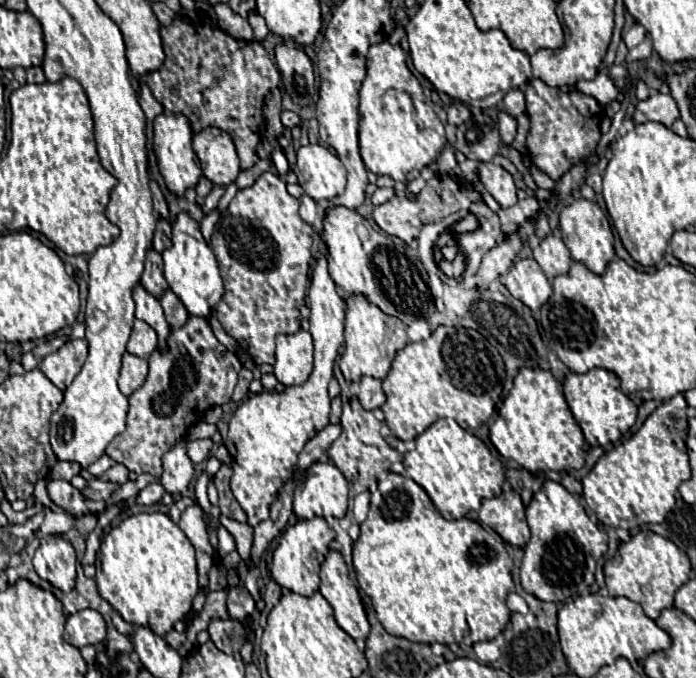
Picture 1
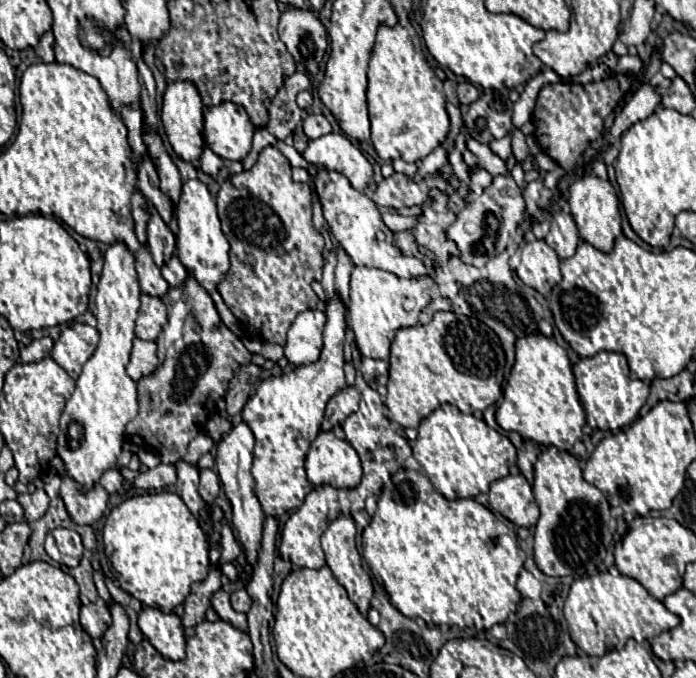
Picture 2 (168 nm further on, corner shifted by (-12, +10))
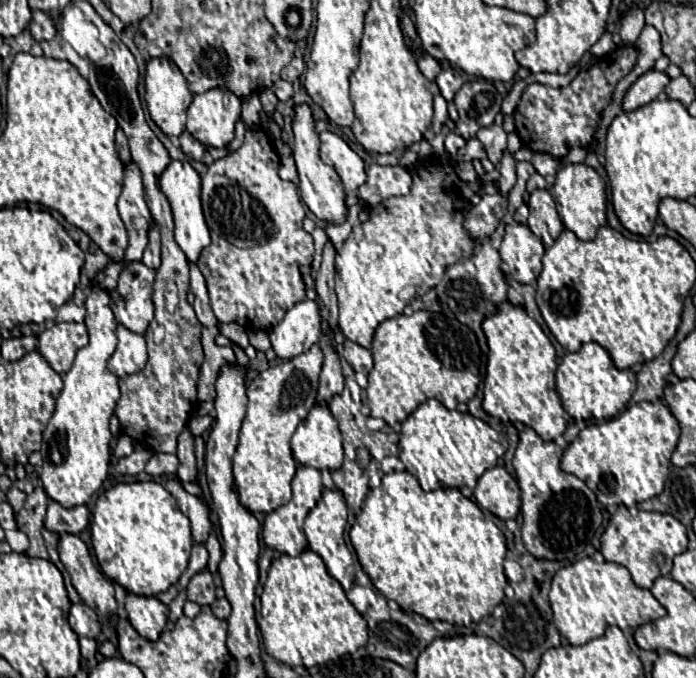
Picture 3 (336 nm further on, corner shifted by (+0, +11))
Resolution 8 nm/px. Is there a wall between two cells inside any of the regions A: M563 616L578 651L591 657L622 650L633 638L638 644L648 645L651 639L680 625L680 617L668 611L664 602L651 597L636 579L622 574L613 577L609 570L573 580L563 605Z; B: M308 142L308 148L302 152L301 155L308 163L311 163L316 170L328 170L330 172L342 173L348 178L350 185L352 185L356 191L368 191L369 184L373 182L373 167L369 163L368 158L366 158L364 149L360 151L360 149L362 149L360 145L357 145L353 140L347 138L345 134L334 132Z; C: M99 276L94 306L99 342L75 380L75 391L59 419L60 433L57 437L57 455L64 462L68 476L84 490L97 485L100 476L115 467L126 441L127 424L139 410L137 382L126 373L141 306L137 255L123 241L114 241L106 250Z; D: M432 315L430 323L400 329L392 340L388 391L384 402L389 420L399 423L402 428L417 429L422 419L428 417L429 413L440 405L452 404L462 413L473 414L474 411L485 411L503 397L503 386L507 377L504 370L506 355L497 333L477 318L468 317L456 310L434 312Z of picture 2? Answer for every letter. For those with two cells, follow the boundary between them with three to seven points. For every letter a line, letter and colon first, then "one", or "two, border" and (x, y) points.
A: one
B: one
C: one
D: one

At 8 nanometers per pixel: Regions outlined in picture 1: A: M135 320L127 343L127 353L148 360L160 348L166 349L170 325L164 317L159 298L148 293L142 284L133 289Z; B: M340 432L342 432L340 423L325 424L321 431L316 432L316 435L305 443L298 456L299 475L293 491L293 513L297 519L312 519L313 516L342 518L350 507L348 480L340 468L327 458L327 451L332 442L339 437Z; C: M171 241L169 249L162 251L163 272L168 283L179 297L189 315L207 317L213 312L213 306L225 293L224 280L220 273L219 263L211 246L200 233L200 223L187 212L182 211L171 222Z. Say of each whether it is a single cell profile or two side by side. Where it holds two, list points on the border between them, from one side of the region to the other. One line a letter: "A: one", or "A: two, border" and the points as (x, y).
A: two, border (135, 318), (143, 320), (155, 332), (158, 347)
B: two, border (326, 459), (316, 460), (299, 473)
C: one

